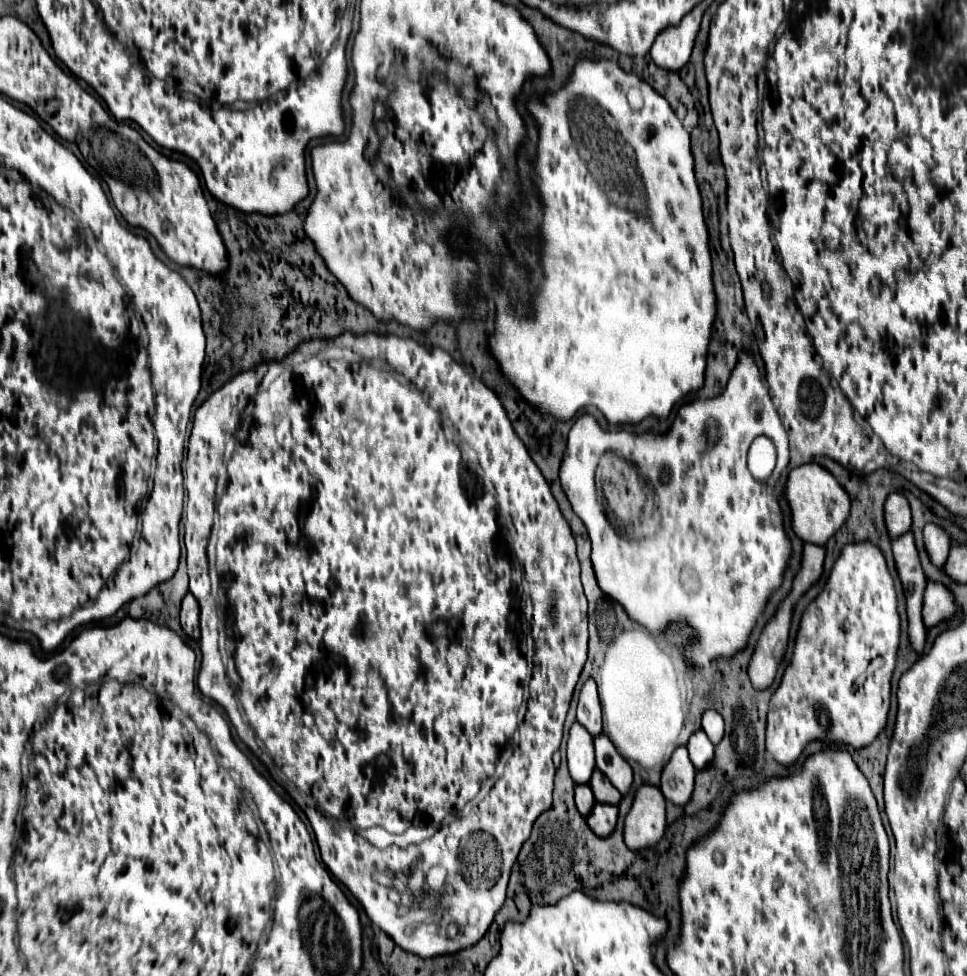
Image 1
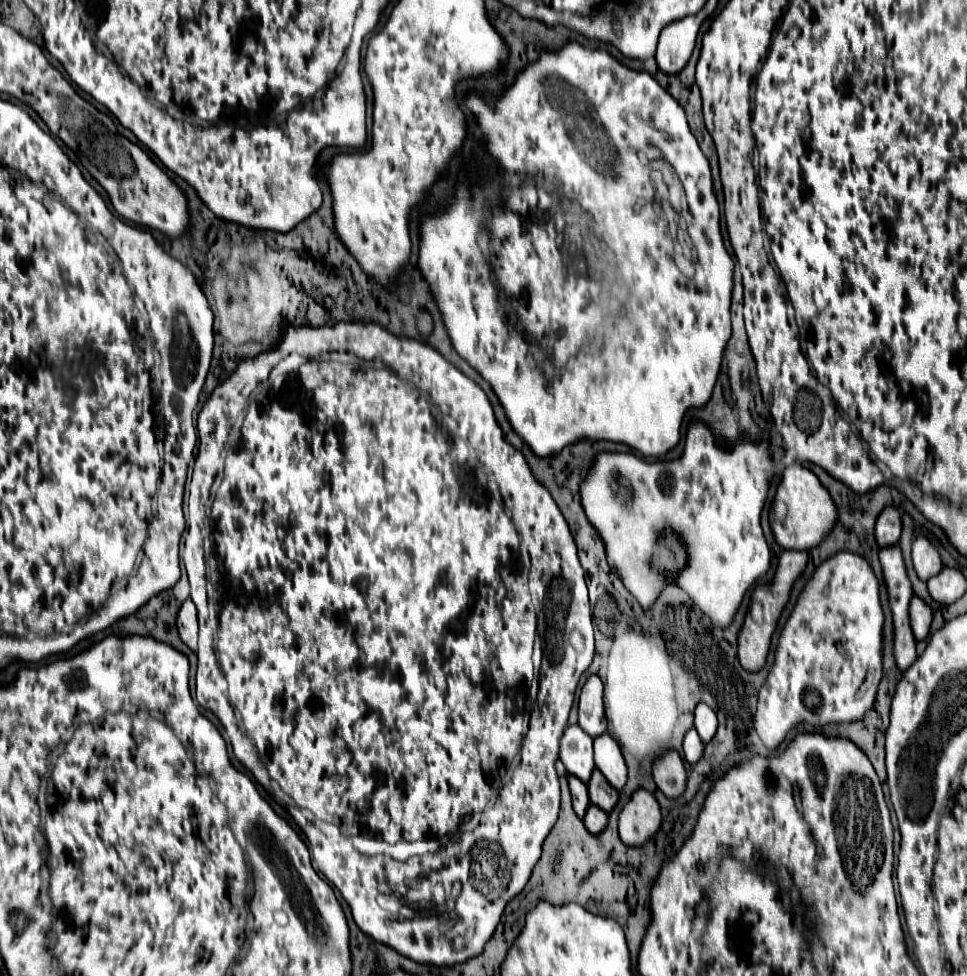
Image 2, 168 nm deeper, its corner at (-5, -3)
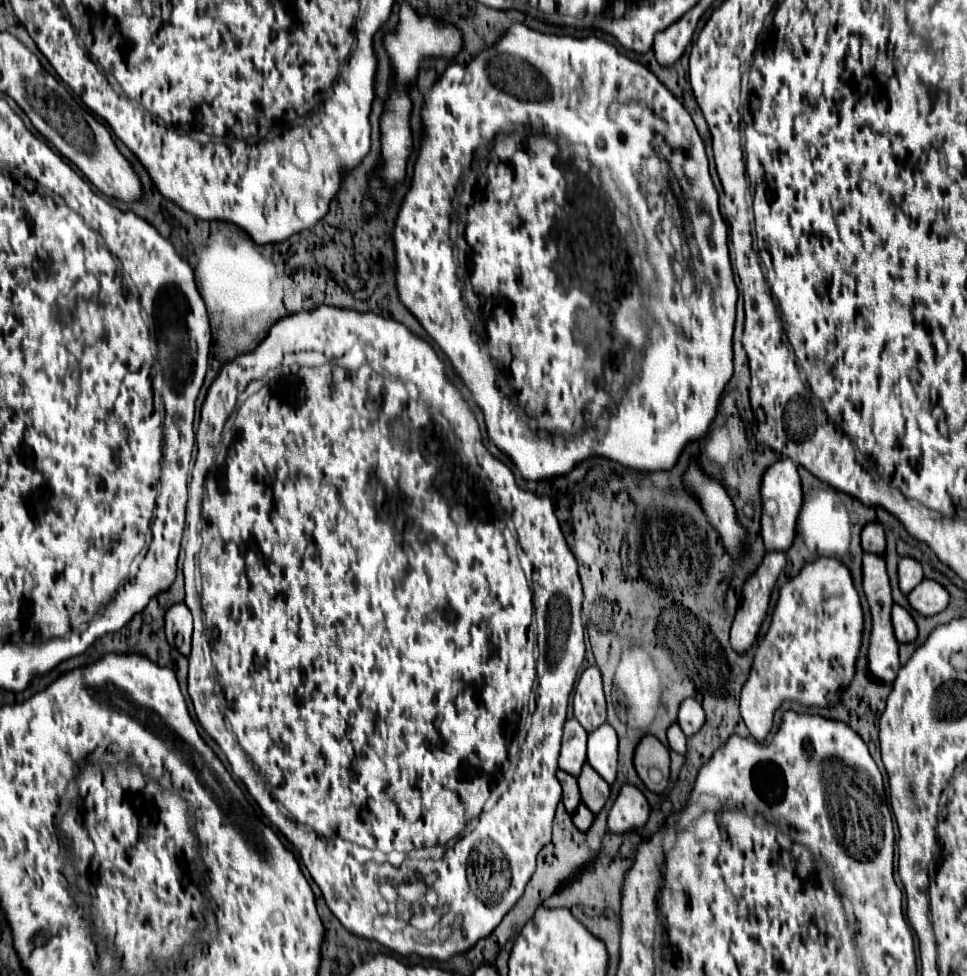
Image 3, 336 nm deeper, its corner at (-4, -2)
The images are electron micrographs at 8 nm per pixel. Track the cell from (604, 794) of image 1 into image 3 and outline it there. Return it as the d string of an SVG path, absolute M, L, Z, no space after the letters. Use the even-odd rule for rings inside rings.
M589 763L583 765L577 777L577 785L579 785L581 801L587 805L589 811L597 815L609 797L609 785L603 781L603 777L597 771L593 771Z

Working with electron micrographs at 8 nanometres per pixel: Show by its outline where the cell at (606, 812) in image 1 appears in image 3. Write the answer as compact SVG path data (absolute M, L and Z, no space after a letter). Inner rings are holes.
M583 803L575 809L575 813L571 815L571 819L573 819L573 825L579 829L579 831L587 831L589 827L591 827L591 823L593 823L593 813L591 811L587 811L587 807L583 807Z

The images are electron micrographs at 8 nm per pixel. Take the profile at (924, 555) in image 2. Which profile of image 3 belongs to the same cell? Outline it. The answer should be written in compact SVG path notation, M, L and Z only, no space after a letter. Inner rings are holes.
M903 557L899 561L899 589L901 589L901 593L905 593L905 595L911 593L921 581L923 581L921 565L911 557Z

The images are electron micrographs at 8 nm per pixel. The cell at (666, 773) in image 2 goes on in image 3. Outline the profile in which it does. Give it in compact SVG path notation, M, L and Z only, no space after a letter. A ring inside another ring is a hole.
M645 735L639 745L635 747L635 771L643 785L653 793L663 793L669 783L669 749L661 745L661 741L653 735ZM653 771L659 773L657 779L653 779Z

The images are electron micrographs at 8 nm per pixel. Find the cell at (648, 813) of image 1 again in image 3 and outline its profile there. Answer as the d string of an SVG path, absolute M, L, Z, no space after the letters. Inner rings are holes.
M625 783L609 811L607 825L613 833L625 833L629 829L643 827L649 819L649 803L645 795L635 787Z

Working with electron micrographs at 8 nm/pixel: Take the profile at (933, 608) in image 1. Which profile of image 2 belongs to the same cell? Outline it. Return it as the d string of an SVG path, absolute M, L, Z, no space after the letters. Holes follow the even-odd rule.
M914 596L912 604L910 604L910 620L912 620L912 630L916 640L924 640L930 632L930 624L932 624L932 608L930 604L926 604L922 598Z

